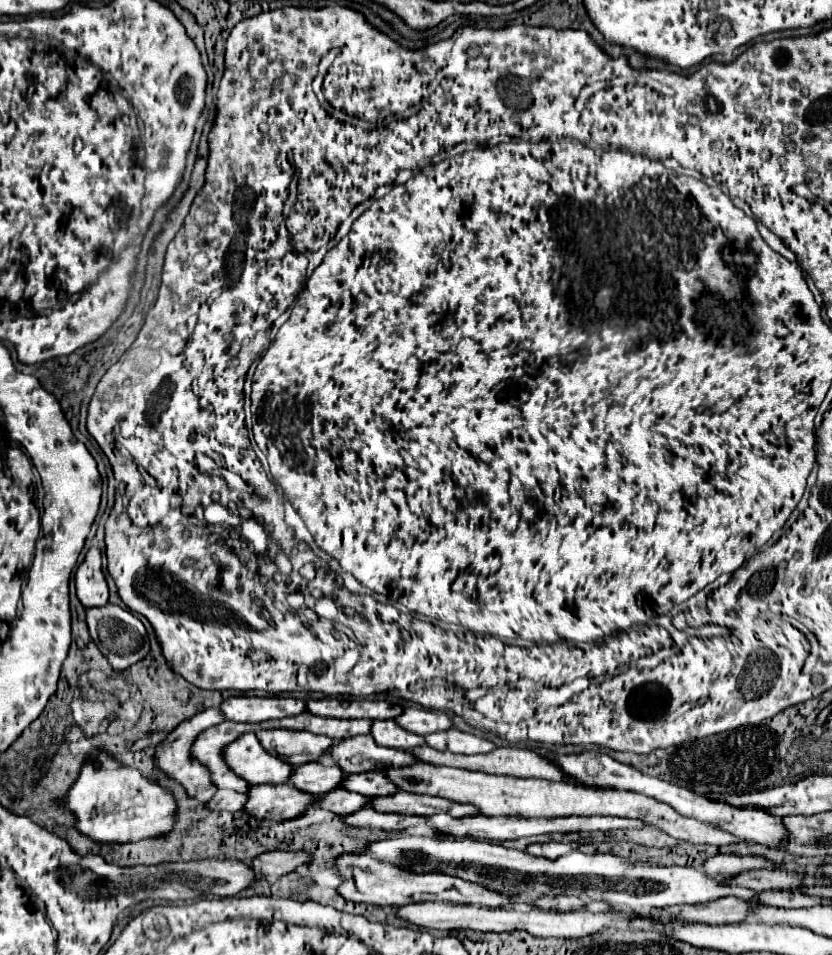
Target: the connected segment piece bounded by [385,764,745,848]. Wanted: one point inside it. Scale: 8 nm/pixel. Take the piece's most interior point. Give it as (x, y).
(494, 795)

